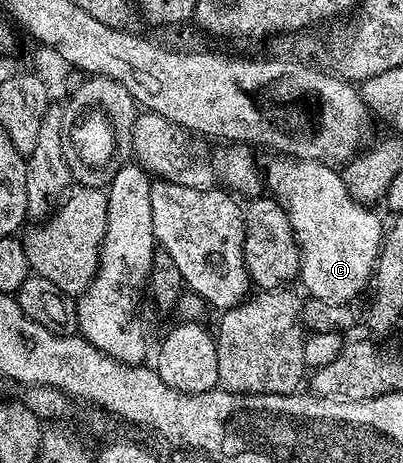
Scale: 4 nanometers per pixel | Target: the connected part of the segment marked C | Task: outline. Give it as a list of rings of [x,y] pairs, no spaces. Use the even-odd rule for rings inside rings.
[[[286,155],[272,156],[272,161],[268,163],[267,169],[265,165],[265,185],[269,190],[270,196],[274,197],[276,201],[282,205],[283,209],[287,212],[287,221],[291,224],[291,230],[295,236],[295,246],[299,248],[299,275],[298,280],[303,281],[303,285],[308,289],[310,296],[317,300],[324,300],[325,303],[349,305],[356,299],[355,296],[362,291],[363,288],[368,288],[369,282],[372,280],[373,274],[377,268],[379,260],[379,251],[383,248],[383,238],[385,236],[385,221],[375,214],[368,206],[357,203],[349,195],[349,191],[343,182],[343,174],[338,168],[332,167],[325,161],[306,161],[300,157],[288,157]]]

